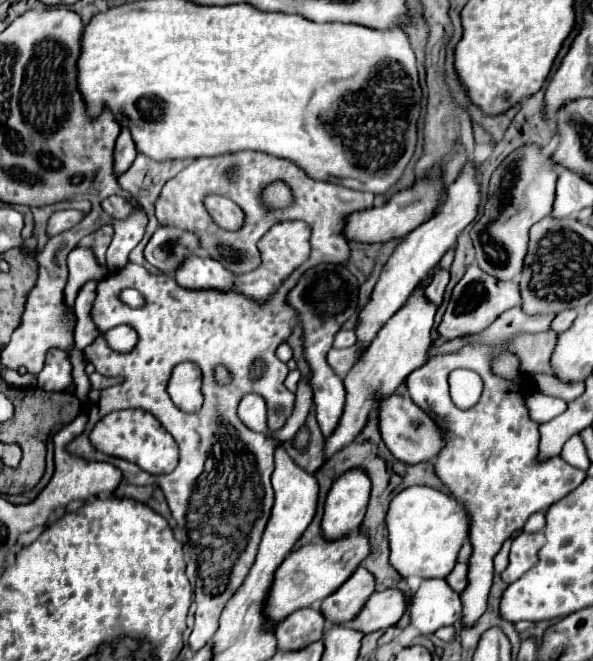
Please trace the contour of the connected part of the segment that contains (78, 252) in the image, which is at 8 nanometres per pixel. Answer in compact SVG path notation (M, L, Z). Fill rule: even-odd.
M74 248L68 254L68 284L64 288L64 300L68 308L74 308L74 300L76 294L80 290L80 286L88 280L102 280L108 274L108 268L98 264L92 250L88 248Z

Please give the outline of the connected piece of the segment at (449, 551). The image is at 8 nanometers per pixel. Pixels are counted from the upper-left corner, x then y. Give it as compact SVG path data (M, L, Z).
M414 486L396 494L386 512L386 528L390 542L390 564L402 578L418 574L420 578L436 578L436 572L450 572L456 564L458 550L468 538L468 518L464 506L452 496Z

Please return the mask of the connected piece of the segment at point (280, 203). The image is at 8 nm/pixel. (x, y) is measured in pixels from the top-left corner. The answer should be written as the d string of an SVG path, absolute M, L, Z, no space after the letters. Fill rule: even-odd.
M282 184L282 186L266 186L266 190L264 190L264 194L262 194L262 198L266 198L264 202L272 208L272 206L276 206L276 208L284 208L284 206L288 206L290 202L292 202L292 198L290 198L292 194L290 194L290 190Z

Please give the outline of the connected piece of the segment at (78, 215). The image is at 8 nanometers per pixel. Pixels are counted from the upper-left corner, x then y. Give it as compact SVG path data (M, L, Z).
M60 210L60 212L54 212L50 216L50 222L48 222L48 236L56 236L56 234L76 226L82 218L84 218L82 210Z

